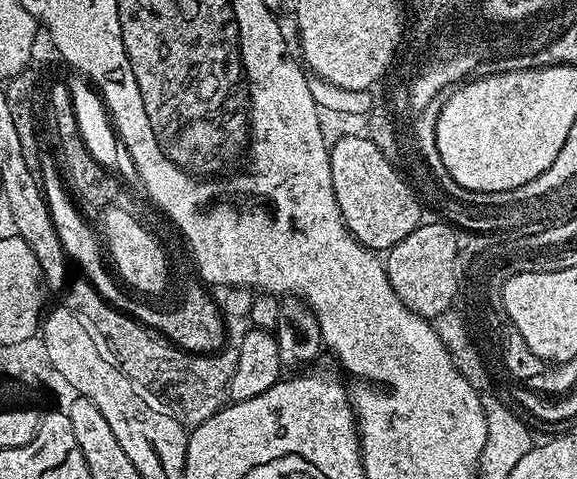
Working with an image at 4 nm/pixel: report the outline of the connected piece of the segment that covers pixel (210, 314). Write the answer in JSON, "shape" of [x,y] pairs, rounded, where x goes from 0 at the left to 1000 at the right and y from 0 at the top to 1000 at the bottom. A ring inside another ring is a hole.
{"shape":[[[73,326],[68,338],[68,376],[71,392],[78,399],[78,413],[88,441],[88,457],[95,466],[95,482],[102,482],[102,499],[109,507],[113,526],[130,547],[132,559],[146,576],[153,578],[156,591],[182,618],[189,635],[208,645],[222,662],[232,662],[253,687],[265,689],[267,695],[284,704],[288,712],[305,720],[307,727],[321,731],[322,737],[354,741],[359,737],[374,737],[392,727],[392,664],[386,660],[376,630],[369,626],[367,610],[359,608],[354,593],[328,591],[321,610],[324,626],[321,628],[319,643],[308,651],[291,653],[284,660],[279,660],[279,653],[260,651],[260,645],[225,635],[224,628],[217,626],[217,620],[206,616],[206,608],[198,605],[198,580],[192,576],[192,570],[189,574],[187,566],[182,564],[180,549],[175,547],[175,528],[179,537],[177,514],[175,520],[168,514],[168,503],[161,497],[161,486],[154,480],[153,466],[140,455],[139,441],[142,443],[142,438],[130,426],[114,380],[109,376],[106,349],[99,342],[97,326]],[[354,601],[357,603],[357,612]]]}

